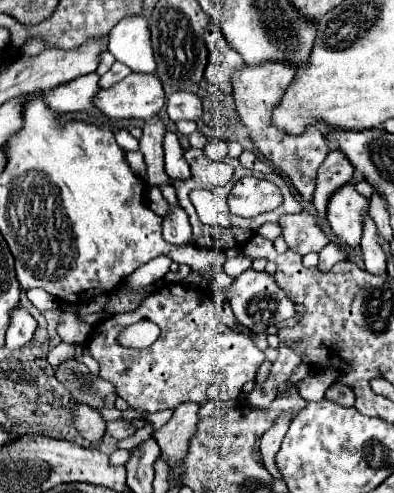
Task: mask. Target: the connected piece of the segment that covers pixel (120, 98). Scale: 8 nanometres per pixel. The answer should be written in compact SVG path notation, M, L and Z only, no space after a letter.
M131 73L109 89L99 89L95 107L111 119L151 119L165 103L161 81L151 73Z

